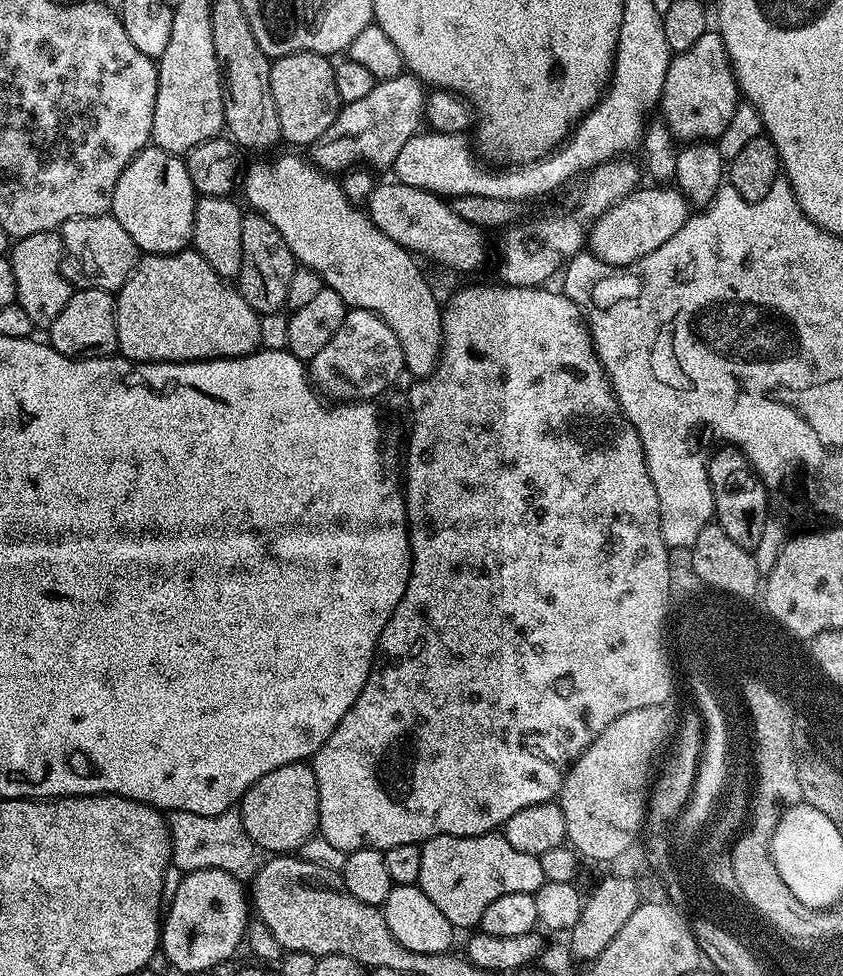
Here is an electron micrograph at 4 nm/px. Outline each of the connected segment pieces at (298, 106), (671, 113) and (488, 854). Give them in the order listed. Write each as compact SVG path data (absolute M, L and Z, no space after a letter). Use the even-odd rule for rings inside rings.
M295 52L272 60L270 90L274 90L274 106L278 106L281 141L311 146L334 122L341 110L338 89L334 86L334 64L329 57L316 52Z
M709 30L690 46L690 50L677 52L669 59L658 112L664 115L663 126L677 141L712 142L720 137L722 130L726 130L741 96L719 31Z
M499 831L484 836L435 836L424 841L420 849L422 874L418 886L456 930L475 929L490 902L505 894L535 894L545 882L540 857L514 850Z

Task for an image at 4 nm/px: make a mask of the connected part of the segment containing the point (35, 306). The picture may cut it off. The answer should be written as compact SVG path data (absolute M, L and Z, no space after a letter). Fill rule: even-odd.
M53 230L19 237L11 245L10 259L14 270L14 282L16 283L16 303L22 306L22 310L26 310L26 315L30 317L30 322L34 326L52 324L54 318L58 318L58 314L62 314L62 306L66 306L66 302L70 302L74 291L73 284L62 274L62 266L60 265L64 261L63 235L59 231Z

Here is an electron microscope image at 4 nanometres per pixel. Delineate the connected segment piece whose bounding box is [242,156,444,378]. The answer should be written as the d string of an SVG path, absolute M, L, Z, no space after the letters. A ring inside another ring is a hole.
M280 156L276 160L276 164L256 164L249 172L247 169L242 176L242 192L244 188L244 196L248 199L249 204L247 207L259 212L270 222L274 222L274 226L278 226L278 234L282 234L282 238L286 238L286 246L290 246L290 250L296 256L297 261L303 267L313 268L323 278L327 287L332 288L341 295L349 309L361 308L367 312L373 312L375 316L382 318L382 322L386 322L386 326L390 326L390 330L394 330L394 338L398 338L398 342L402 346L402 358L409 377L411 375L412 378L428 376L436 369L436 363L440 360L440 349L444 342L444 328L440 325L442 304L441 301L436 301L436 296L432 293L432 288L428 285L428 280L424 277L423 270L416 265L418 263L417 257L413 253L406 251L402 246L398 246L398 242L386 238L386 234L382 234L382 230L378 230L363 211L357 210L355 205L349 203L339 183L331 175L325 174L314 167L305 157L304 160L300 156Z

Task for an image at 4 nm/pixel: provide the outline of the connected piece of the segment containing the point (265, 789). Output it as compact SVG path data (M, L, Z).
M301 762L278 766L278 770L270 770L240 800L238 811L242 818L242 826L246 826L246 834L252 839L257 849L265 848L268 854L292 854L306 843L311 836L317 835L320 826L320 807L318 806L318 782L311 763Z

